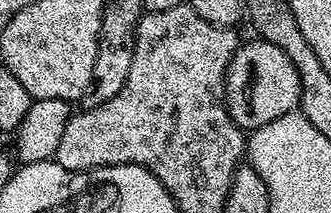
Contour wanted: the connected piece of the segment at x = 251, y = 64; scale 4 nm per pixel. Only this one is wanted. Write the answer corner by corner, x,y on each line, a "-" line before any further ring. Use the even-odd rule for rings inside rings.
261,37
253,43
244,43
235,48
228,72
224,78
224,103
230,117
241,129
255,129
278,121
286,113
300,106
299,71
278,45

